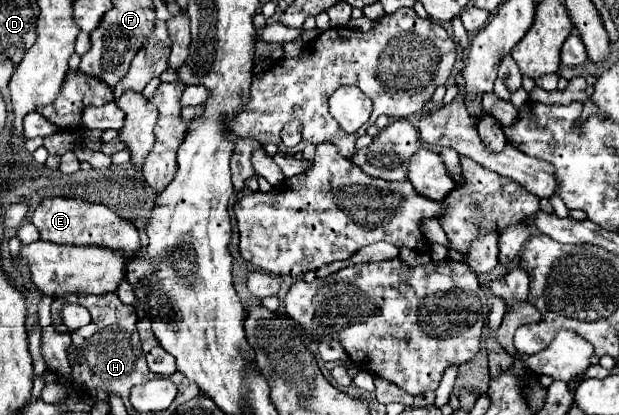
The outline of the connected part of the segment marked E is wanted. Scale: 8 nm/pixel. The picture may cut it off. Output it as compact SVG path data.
M49 196L43 198L43 202L35 208L31 222L37 226L43 240L55 244L101 244L101 246L121 250L125 252L125 256L135 256L135 252L141 248L137 226L131 220L117 216L105 204L95 204L77 198Z

